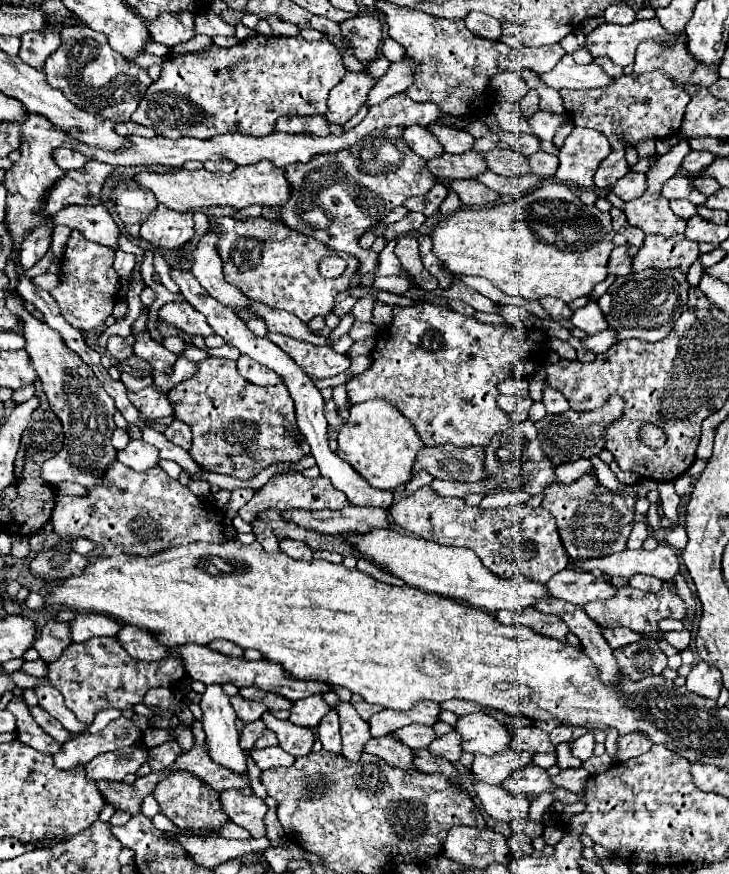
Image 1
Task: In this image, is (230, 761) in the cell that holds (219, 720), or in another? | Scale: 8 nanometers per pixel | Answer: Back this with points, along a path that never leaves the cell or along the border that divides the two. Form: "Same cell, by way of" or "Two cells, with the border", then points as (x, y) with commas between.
Same cell, by way of (223, 741)

